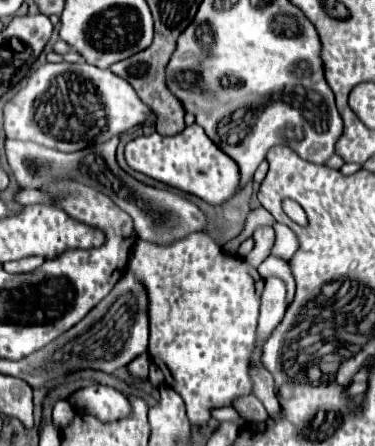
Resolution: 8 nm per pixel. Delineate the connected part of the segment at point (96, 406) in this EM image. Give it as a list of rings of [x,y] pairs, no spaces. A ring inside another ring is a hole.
[[[91,383],[79,389],[73,395],[71,403],[75,407],[91,409],[89,413],[99,417],[101,421],[115,421],[119,417],[129,415],[129,401],[119,391],[99,385],[99,383]]]

